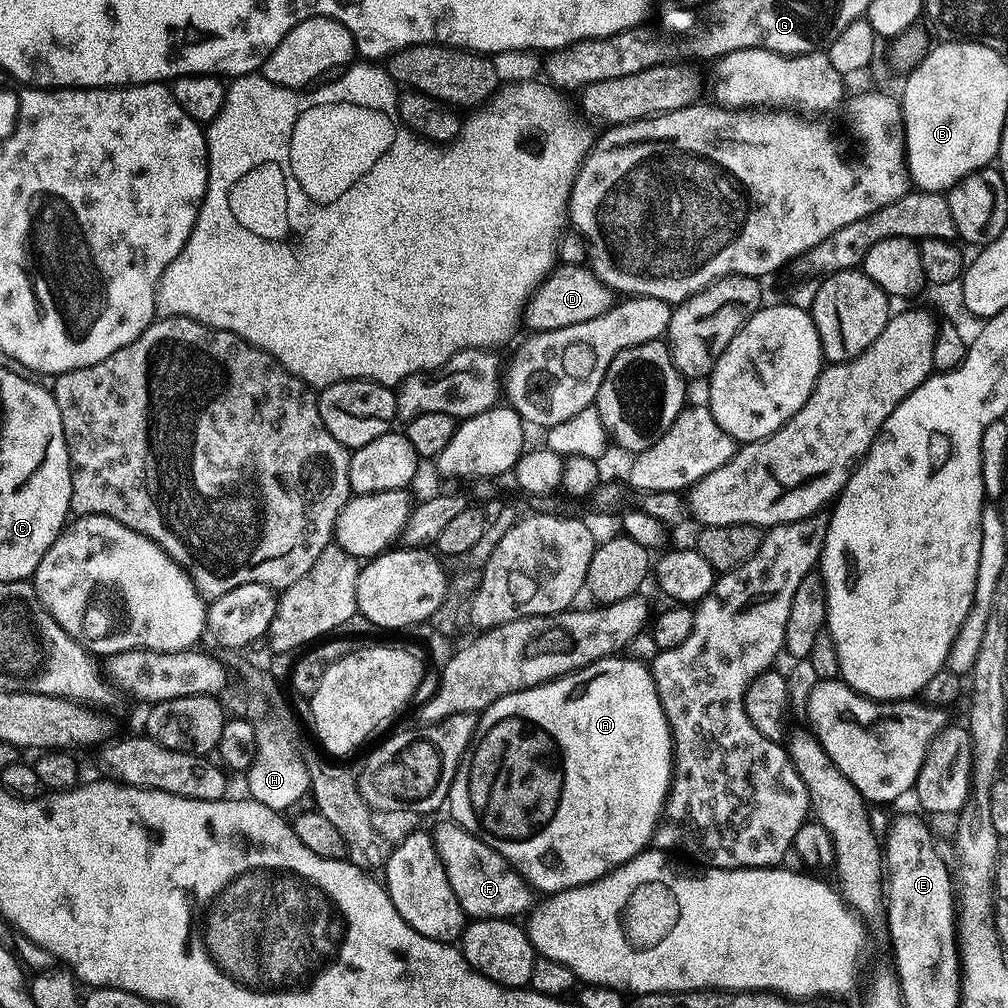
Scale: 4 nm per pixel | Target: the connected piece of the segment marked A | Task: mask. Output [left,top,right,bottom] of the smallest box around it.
[446,654,672,893]

